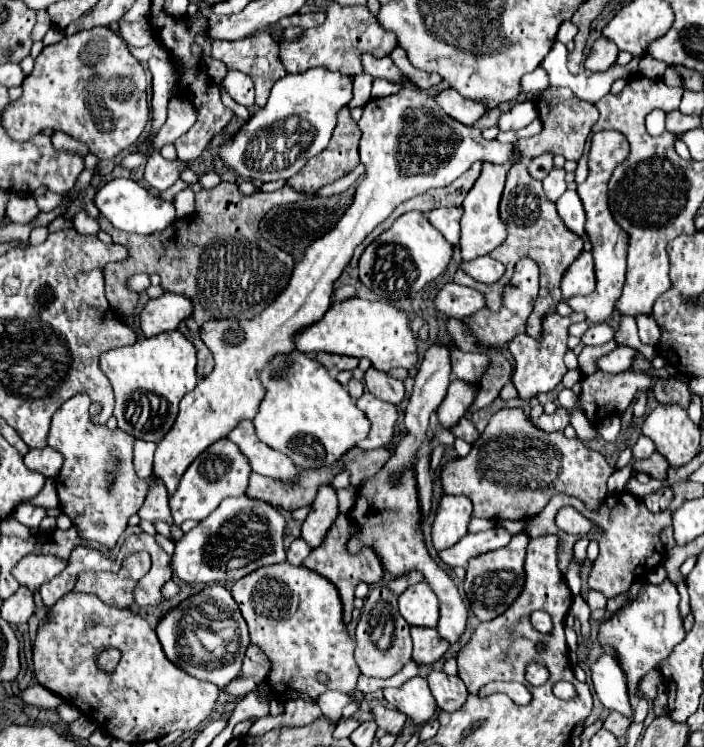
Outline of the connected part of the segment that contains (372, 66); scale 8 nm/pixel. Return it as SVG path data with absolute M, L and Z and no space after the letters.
M365 53L365 57L361 57L361 59L363 59L363 71L369 73L371 77L383 77L383 79L389 79L389 81L403 81L403 85L405 85L407 89L415 89L415 85L411 85L411 83L407 83L407 81L403 79L403 75L399 73L399 69L397 69L395 63L391 61L391 57L375 59L373 55Z

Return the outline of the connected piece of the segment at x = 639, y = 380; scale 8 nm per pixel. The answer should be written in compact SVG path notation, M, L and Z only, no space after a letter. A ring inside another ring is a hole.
M597 371L595 375L581 379L581 395L579 401L583 405L585 417L591 423L597 423L599 417L611 415L613 409L621 409L621 413L629 407L635 393L641 389L653 388L652 380L635 371L625 371L619 375L609 375Z

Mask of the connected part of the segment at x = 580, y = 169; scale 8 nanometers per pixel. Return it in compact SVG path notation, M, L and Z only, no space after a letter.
M588 137L585 143L583 155L577 162L577 168L575 171L575 182L581 184L586 180L588 176L588 154L591 147L591 137Z

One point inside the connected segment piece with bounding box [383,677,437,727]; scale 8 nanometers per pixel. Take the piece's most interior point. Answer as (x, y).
(414, 699)

